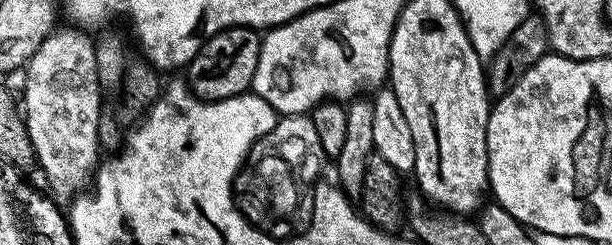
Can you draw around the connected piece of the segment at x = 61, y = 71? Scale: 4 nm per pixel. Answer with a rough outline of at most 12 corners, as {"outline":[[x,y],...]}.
{"outline":[[53,30],[28,59],[24,124],[56,198],[93,183],[93,37]]}

